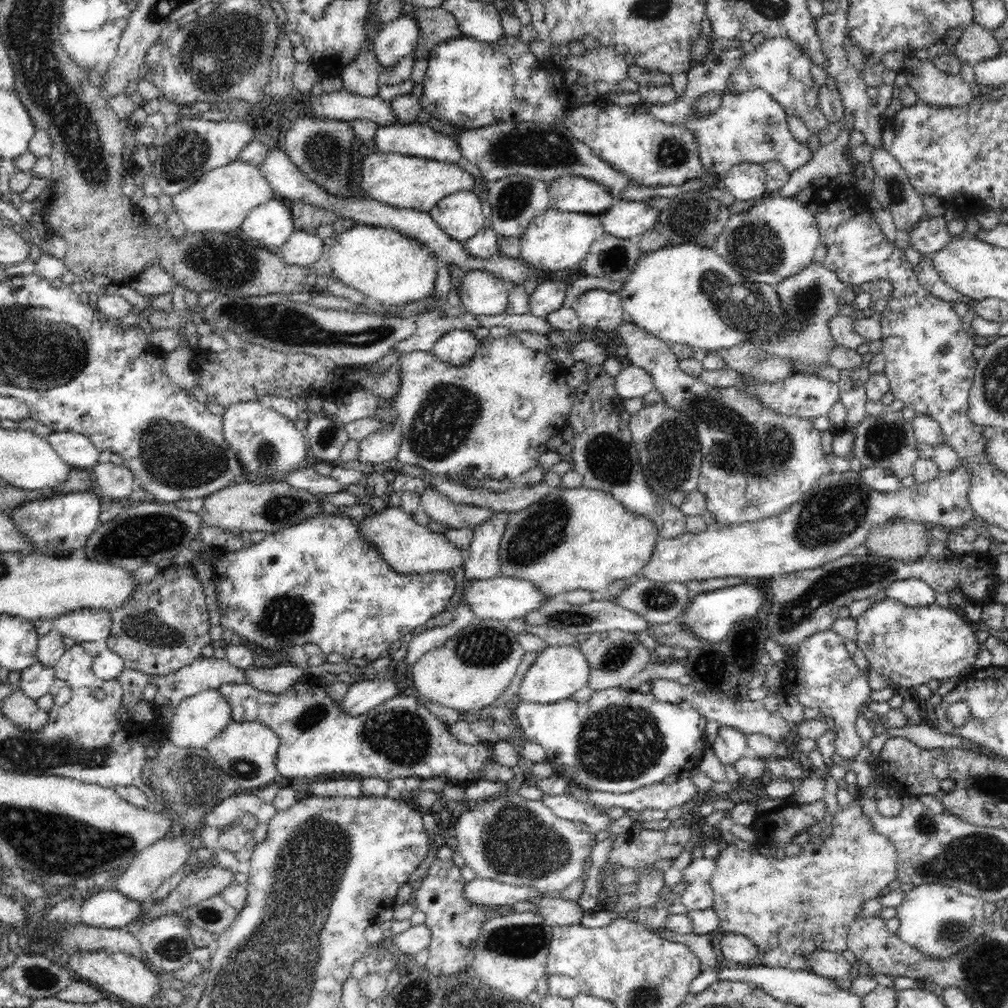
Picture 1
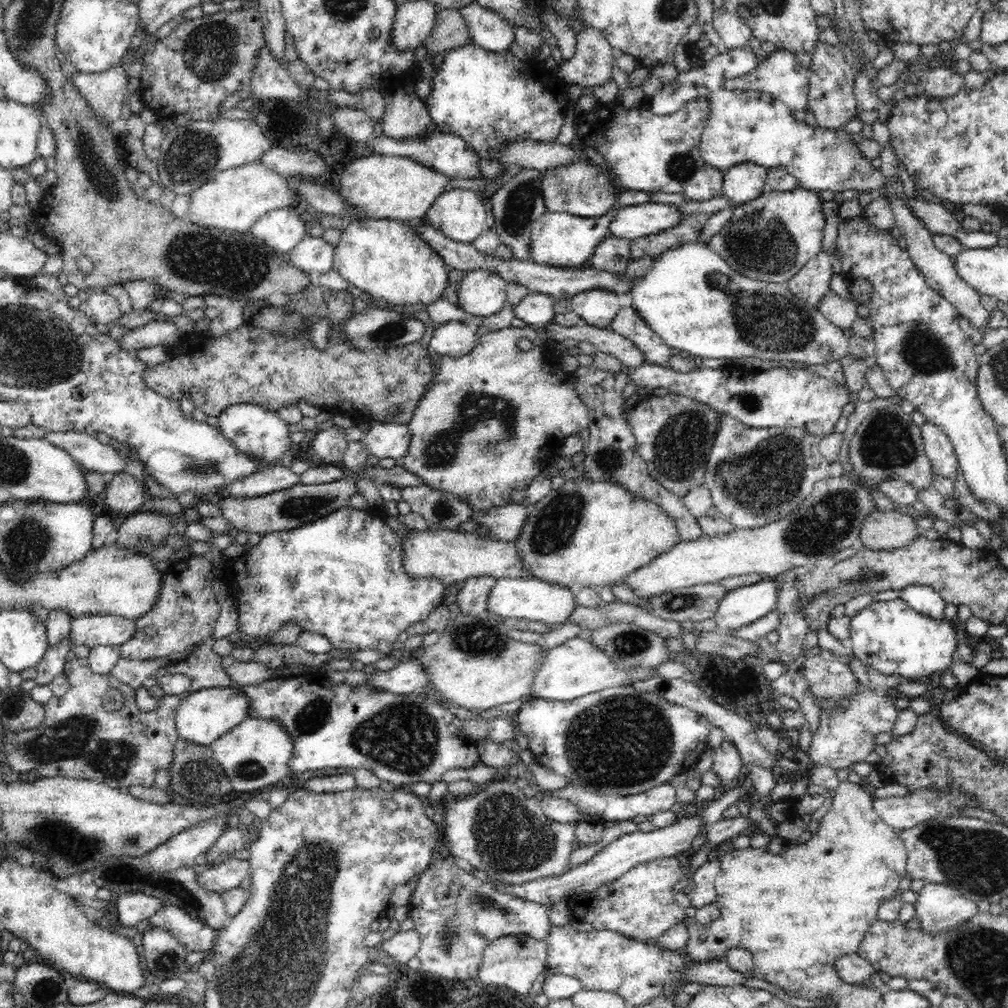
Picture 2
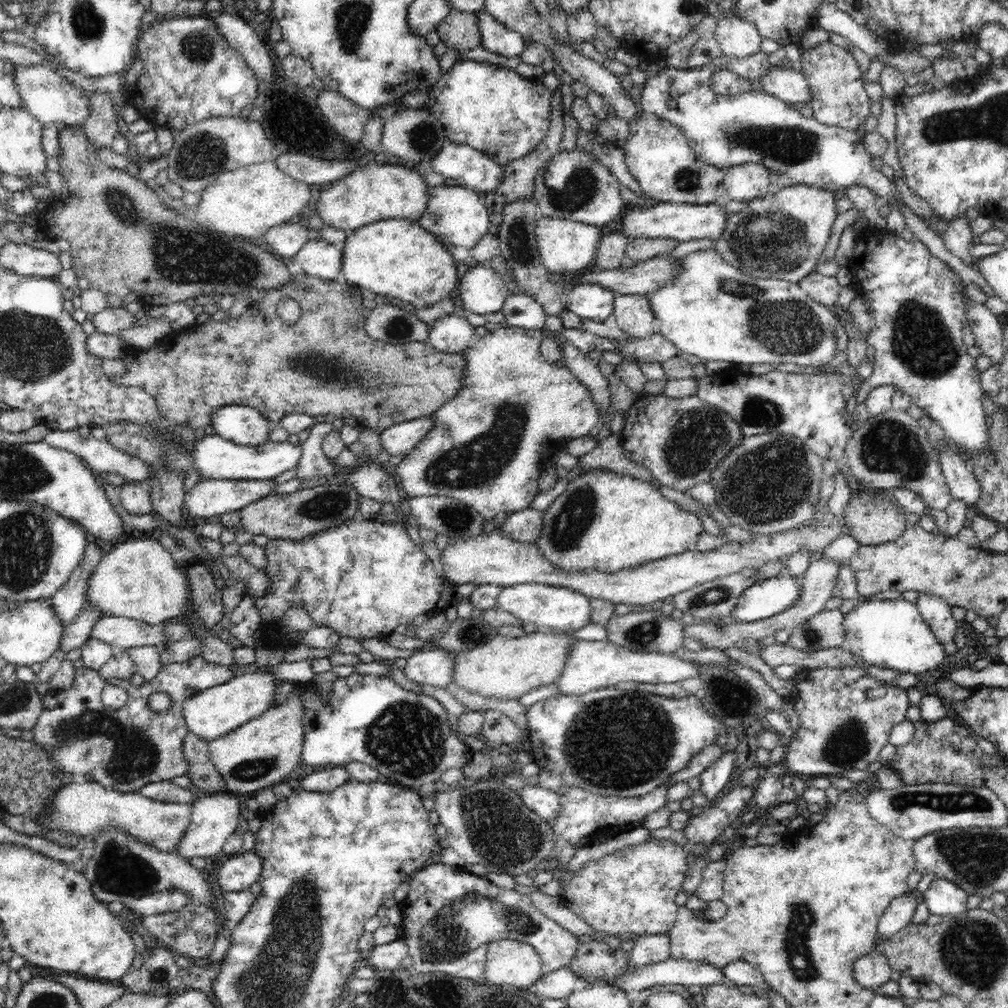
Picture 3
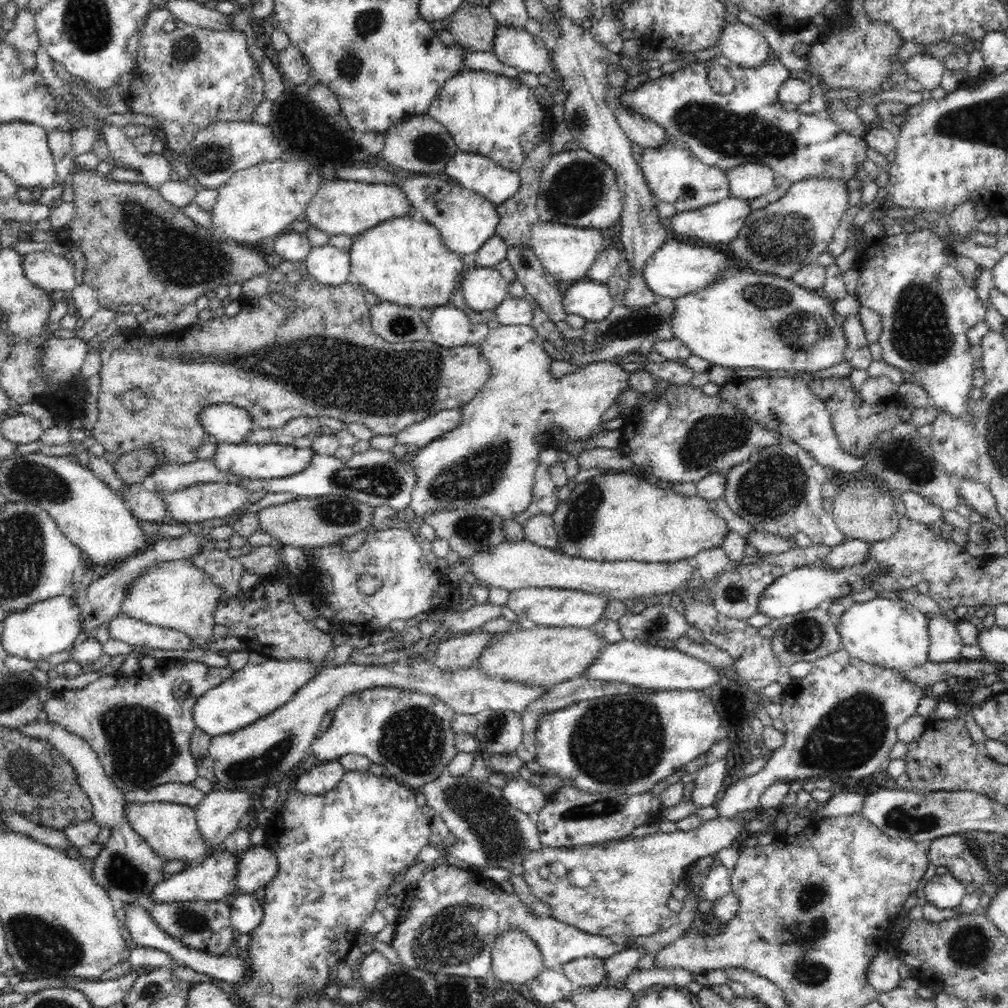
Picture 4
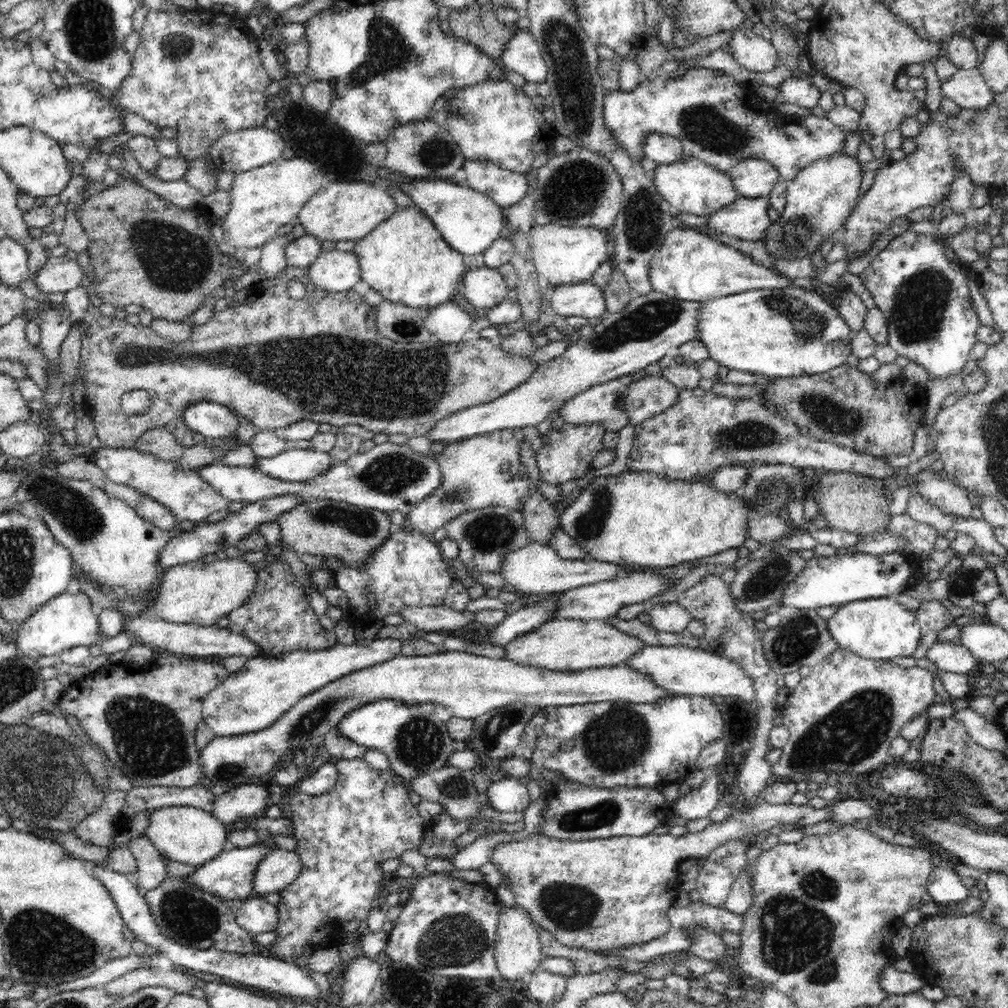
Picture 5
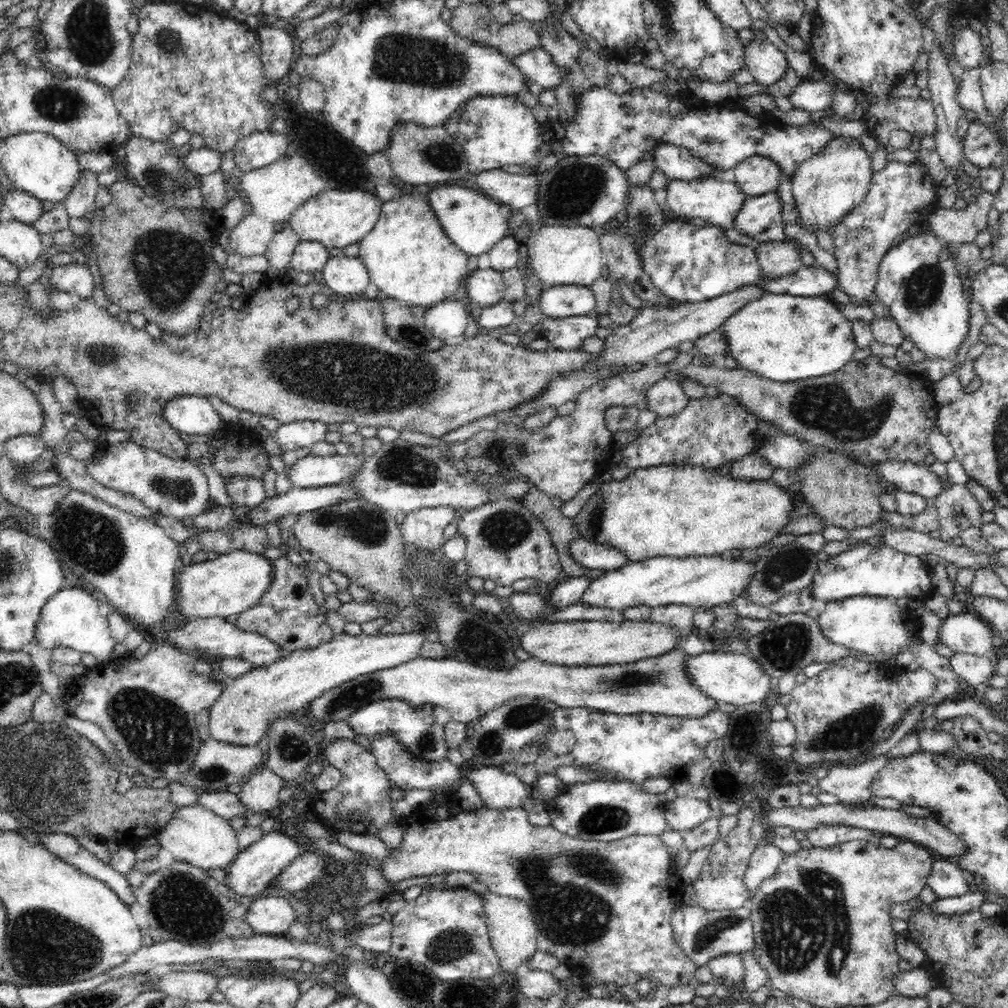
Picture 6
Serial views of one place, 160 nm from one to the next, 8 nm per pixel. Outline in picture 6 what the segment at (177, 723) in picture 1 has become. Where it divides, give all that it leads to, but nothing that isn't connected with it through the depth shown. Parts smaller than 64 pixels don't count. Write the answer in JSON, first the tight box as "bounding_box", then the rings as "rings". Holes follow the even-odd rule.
{"bounding_box":[209,631,425,746],"rings":[[[416,631],[375,636],[343,633],[317,648],[290,651],[288,658],[280,658],[260,668],[253,667],[243,677],[232,679],[210,706],[209,736],[229,745],[254,746],[264,738],[270,720],[301,712],[321,694],[357,676],[391,669],[419,657],[425,641],[423,635]]]}

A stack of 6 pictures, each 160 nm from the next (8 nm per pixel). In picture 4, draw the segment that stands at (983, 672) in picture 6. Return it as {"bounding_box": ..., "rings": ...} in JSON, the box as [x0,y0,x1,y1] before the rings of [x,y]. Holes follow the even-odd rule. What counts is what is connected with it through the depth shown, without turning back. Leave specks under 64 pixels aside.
{"bounding_box":[928,612,964,663],"rings":[[[943,612],[928,616],[929,661],[943,663],[963,659],[961,649],[964,644],[956,626],[957,618],[952,614]]]}

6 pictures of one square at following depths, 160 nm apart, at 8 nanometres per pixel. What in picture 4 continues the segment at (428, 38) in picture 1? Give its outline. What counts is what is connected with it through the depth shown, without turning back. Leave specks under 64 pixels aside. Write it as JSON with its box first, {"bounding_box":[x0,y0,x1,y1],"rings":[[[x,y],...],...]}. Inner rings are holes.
{"bounding_box":[443,3,500,52],"rings":[[[462,3],[459,9],[450,17],[444,19],[443,22],[444,28],[452,32],[454,42],[464,46],[466,51],[472,52],[492,51],[495,32],[498,26],[500,26],[488,8],[467,3]]]}

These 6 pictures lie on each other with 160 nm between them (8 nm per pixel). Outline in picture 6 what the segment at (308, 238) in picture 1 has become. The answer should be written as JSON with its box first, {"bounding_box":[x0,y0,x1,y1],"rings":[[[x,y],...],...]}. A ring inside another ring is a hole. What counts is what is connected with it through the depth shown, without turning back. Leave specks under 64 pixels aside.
{"bounding_box":[321,254,372,294],"rings":[[[344,254],[330,257],[321,271],[323,283],[333,293],[360,294],[372,288],[366,265],[359,257]]]}

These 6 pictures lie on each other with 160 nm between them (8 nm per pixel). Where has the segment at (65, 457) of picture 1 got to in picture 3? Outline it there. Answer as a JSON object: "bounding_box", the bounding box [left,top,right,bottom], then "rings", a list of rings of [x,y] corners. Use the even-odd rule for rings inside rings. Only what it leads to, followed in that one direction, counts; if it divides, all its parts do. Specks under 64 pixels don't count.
{"bounding_box":[43,430,151,482],"rings":[[[49,430],[43,440],[50,446],[72,451],[96,473],[110,472],[136,482],[147,482],[151,475],[147,462],[114,448],[106,439],[84,438],[77,430]]]}

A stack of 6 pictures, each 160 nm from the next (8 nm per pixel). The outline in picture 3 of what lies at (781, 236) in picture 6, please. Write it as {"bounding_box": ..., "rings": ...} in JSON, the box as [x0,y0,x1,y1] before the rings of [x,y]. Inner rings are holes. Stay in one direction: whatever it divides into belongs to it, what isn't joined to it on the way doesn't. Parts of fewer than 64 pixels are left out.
{"bounding_box":[620,201,730,244],"rings":[[[659,201],[652,207],[631,206],[626,208],[620,219],[622,221],[621,234],[631,240],[636,238],[664,238],[674,239],[679,243],[707,238],[714,244],[720,240],[728,224],[730,214],[724,212],[724,204],[689,205],[680,203],[665,203]]]}

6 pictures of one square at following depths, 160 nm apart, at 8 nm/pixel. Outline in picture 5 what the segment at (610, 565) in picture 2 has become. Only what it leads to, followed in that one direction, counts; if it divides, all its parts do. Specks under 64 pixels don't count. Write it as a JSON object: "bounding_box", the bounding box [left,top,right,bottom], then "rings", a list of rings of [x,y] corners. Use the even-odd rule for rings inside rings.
{"bounding_box":[559,470,752,567],"rings":[[[624,470],[618,475],[608,475],[597,477],[588,483],[588,485],[581,490],[576,501],[563,510],[559,516],[560,527],[564,532],[571,536],[578,546],[581,546],[589,555],[590,558],[600,562],[609,562],[616,565],[635,564],[640,567],[672,567],[682,562],[690,562],[704,556],[714,556],[720,554],[728,548],[738,548],[747,538],[747,522],[752,518],[752,511],[750,503],[746,498],[742,500],[728,500],[728,494],[722,494],[722,491],[716,490],[711,482],[695,481],[695,479],[680,480],[680,479],[666,479],[658,474],[650,474],[649,472],[634,472]]]}

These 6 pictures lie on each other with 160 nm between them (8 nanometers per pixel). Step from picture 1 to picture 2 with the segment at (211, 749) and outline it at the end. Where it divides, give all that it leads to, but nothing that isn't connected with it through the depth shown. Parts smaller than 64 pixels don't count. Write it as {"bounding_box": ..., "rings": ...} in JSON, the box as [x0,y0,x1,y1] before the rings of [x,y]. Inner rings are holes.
{"bounding_box":[211,717,292,793],"rings":[[[247,717],[211,745],[214,758],[230,777],[233,790],[257,793],[263,788],[274,786],[289,770],[292,756],[292,737],[282,729],[278,721]]]}

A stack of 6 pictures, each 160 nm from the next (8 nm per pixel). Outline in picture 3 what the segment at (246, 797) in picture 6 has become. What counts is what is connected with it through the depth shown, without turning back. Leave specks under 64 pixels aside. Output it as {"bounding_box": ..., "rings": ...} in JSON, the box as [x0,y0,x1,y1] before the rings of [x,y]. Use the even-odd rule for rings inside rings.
{"bounding_box":[174,792,245,860],"rings":[[[230,792],[198,795],[192,803],[191,823],[180,838],[174,852],[186,860],[195,857],[213,857],[221,852],[227,838],[242,824],[245,806],[240,806],[238,797]]]}

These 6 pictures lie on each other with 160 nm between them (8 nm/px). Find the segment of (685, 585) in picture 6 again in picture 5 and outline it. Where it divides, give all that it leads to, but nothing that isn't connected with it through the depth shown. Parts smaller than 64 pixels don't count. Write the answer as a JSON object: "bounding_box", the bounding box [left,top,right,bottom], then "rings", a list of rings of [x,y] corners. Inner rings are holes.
{"bounding_box":[552,568,668,622],"rings":[[[644,568],[646,572],[632,572],[632,574],[628,574],[628,578],[610,579],[558,593],[558,606],[556,606],[556,612],[552,619],[571,619],[584,622],[608,621],[608,618],[615,616],[626,606],[644,603],[644,600],[650,600],[650,598],[658,596],[664,588],[668,588],[664,578],[650,572],[653,569],[656,568]]]}

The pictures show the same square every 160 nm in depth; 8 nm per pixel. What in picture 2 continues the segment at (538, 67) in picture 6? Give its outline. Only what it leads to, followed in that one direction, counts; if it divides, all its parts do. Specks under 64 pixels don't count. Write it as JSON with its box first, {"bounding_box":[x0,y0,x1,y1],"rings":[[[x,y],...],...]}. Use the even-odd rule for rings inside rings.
{"bounding_box":[457,2,515,53],"rings":[[[476,2],[457,9],[468,25],[472,43],[496,53],[509,49],[515,39],[515,28],[503,16]]]}

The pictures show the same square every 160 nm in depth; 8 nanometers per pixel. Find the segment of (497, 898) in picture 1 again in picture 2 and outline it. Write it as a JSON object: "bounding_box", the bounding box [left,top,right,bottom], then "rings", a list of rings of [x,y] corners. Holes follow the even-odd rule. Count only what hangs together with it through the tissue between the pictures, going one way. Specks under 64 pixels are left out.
{"bounding_box":[492,815,705,905],"rings":[[[692,815],[689,817],[682,816],[673,825],[655,829],[651,832],[634,831],[621,835],[618,839],[610,842],[595,856],[578,868],[566,871],[561,875],[550,878],[538,878],[530,882],[511,883],[510,885],[502,885],[502,883],[492,884],[499,892],[511,894],[516,898],[523,898],[533,902],[534,904],[548,905],[563,900],[568,894],[583,890],[590,892],[616,882],[616,878],[620,878],[622,874],[626,874],[628,870],[643,864],[657,860],[660,858],[673,858],[681,855],[688,855],[691,852],[692,840],[698,836],[698,833],[705,827],[702,822],[701,815]]]}

